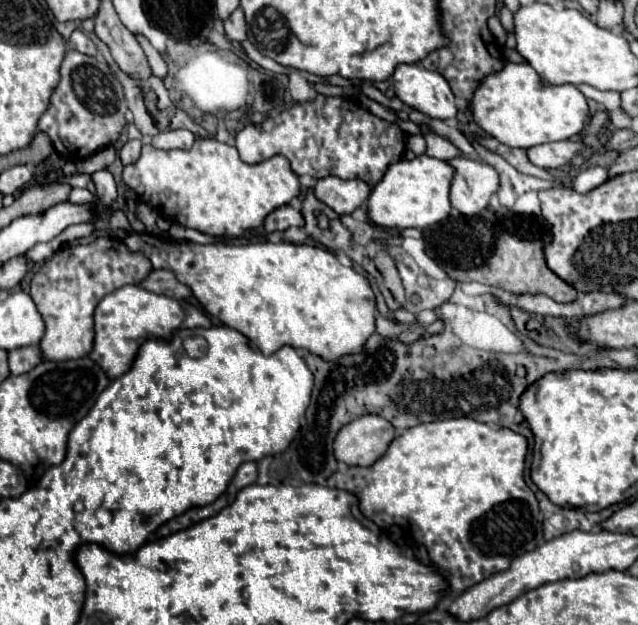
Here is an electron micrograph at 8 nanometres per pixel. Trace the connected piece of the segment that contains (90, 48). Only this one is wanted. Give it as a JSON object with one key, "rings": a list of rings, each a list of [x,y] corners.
{"rings":[[[77,29],[77,31],[71,33],[71,37],[69,37],[69,47],[75,49],[75,51],[79,51],[79,53],[85,53],[85,55],[97,55],[95,43],[93,43],[81,29]]]}

